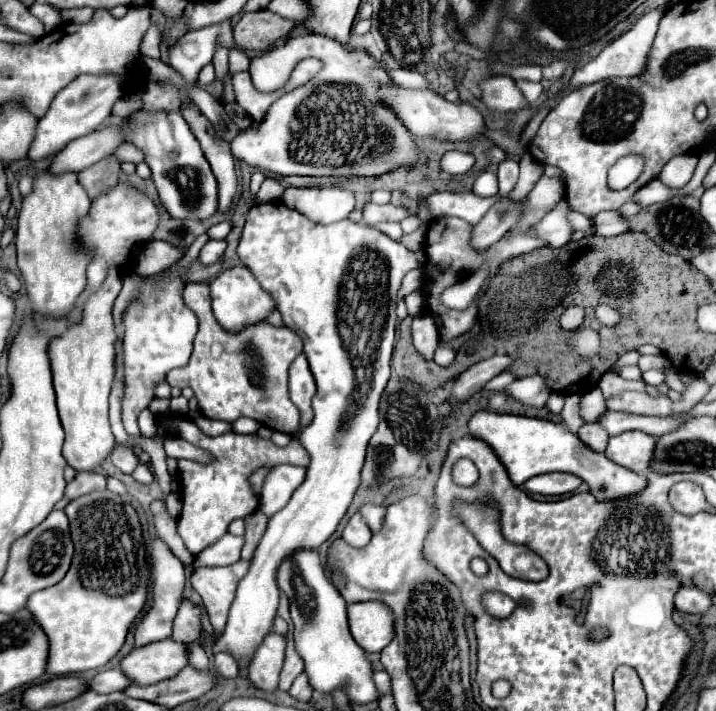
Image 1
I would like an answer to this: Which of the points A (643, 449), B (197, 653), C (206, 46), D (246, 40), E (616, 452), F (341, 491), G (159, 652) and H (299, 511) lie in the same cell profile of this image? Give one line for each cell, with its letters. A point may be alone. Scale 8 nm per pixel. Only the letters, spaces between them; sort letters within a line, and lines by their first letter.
A E
B
C
D
F H
G

